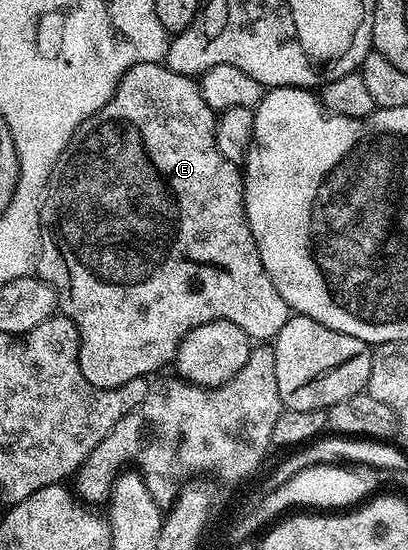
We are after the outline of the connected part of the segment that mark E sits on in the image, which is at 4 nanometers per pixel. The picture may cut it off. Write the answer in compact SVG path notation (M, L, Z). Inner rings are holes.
M163 62L138 64L119 77L119 85L115 88L114 94L109 98L109 102L105 102L105 106L101 106L101 110L97 110L97 114L85 118L85 122L81 122L81 126L77 126L77 130L73 134L69 146L65 146L61 158L57 158L57 162L53 166L51 177L47 183L47 190L43 197L43 210L39 213L41 239L37 257L37 275L40 280L45 281L50 288L55 290L56 297L58 297L57 304L61 309L62 315L68 316L77 326L77 330L79 331L79 365L81 366L81 374L85 374L85 378L93 386L97 386L98 388L120 388L125 382L129 382L138 376L144 378L150 377L150 372L155 372L158 368L163 368L166 364L170 365L174 361L183 339L193 329L202 324L217 322L218 320L233 322L233 326L241 326L241 330L245 330L245 334L250 336L252 341L271 342L274 341L275 336L281 330L281 326L285 326L285 322L291 319L293 315L291 307L285 302L285 298L281 298L277 286L273 286L273 282L269 278L269 274L259 257L259 247L253 238L251 228L247 225L247 207L243 205L243 178L240 169L236 165L229 163L221 154L221 150L217 150L217 138L215 137L216 119L216 109L207 105L198 83L192 77L177 74Z

